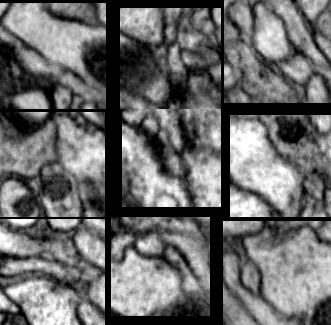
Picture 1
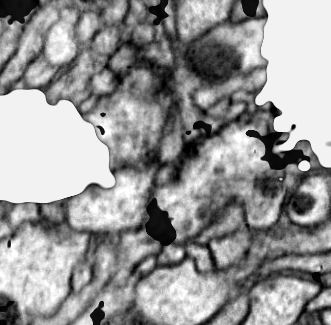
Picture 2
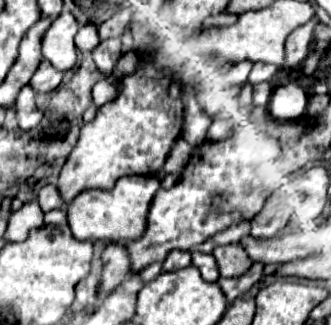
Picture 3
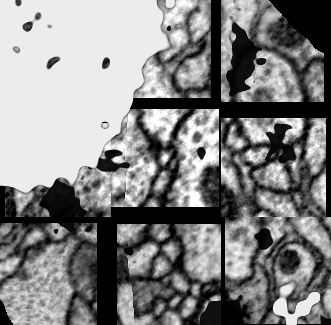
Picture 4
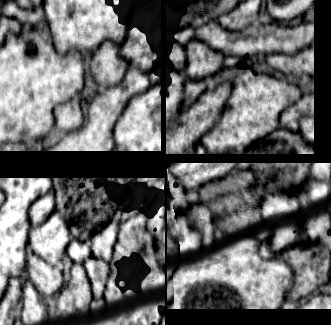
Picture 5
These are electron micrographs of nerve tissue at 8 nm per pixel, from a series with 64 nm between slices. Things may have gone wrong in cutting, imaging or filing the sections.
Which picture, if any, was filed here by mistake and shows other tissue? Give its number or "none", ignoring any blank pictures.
none

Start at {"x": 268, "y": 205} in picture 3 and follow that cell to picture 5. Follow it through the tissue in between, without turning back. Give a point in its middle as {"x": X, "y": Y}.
{"x": 243, "y": 17}

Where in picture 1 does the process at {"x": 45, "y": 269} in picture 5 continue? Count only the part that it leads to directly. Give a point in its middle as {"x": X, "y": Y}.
{"x": 299, "y": 69}

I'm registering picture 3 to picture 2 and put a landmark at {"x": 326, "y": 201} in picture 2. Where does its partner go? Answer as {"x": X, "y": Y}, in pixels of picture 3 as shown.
{"x": 320, "y": 195}

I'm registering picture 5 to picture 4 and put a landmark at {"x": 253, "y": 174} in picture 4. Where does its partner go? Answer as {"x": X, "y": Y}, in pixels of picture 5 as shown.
{"x": 189, "y": 40}

